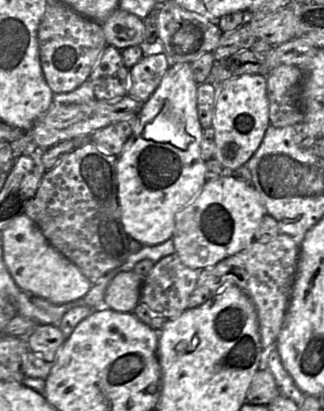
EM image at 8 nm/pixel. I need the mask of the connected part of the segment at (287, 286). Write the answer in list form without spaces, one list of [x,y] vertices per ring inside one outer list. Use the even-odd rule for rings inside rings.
[[[279,233],[267,243],[256,240],[243,251],[223,259],[212,267],[199,271],[197,287],[206,287],[217,293],[227,285],[239,287],[254,304],[262,348],[269,353],[283,326],[297,274],[299,245],[287,234]]]

